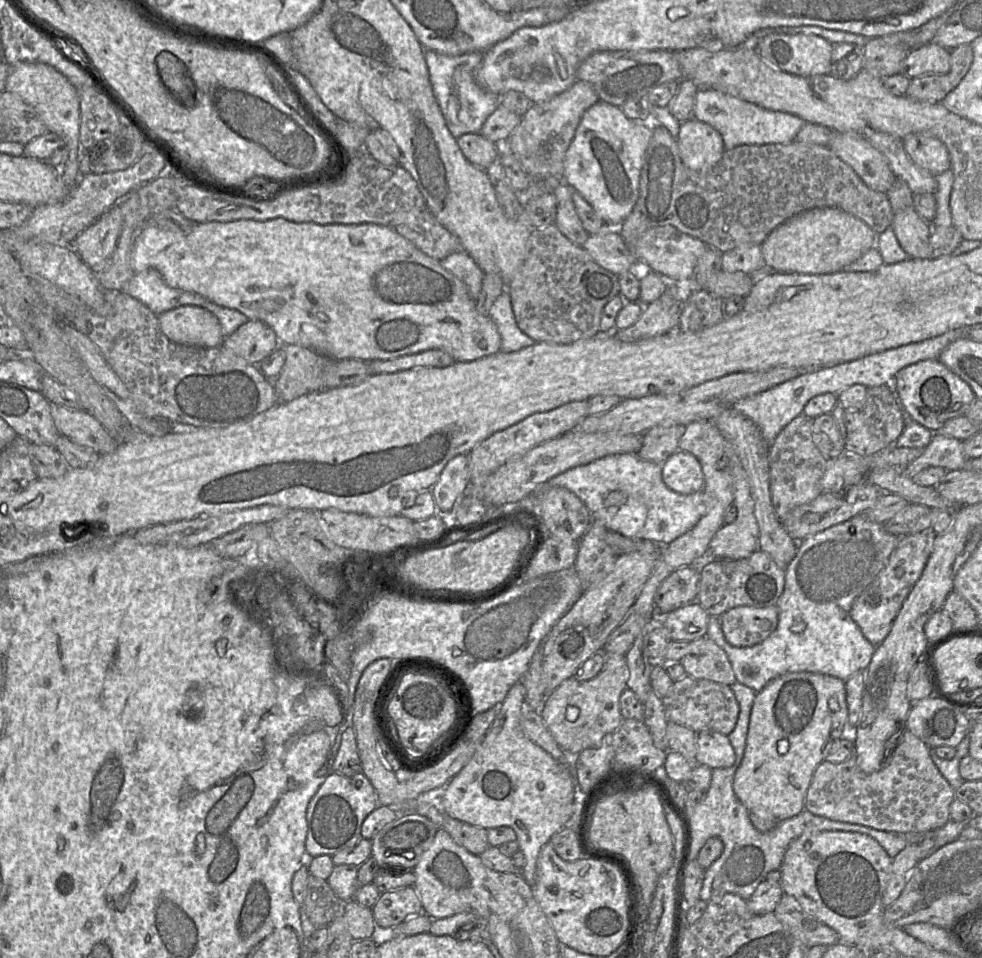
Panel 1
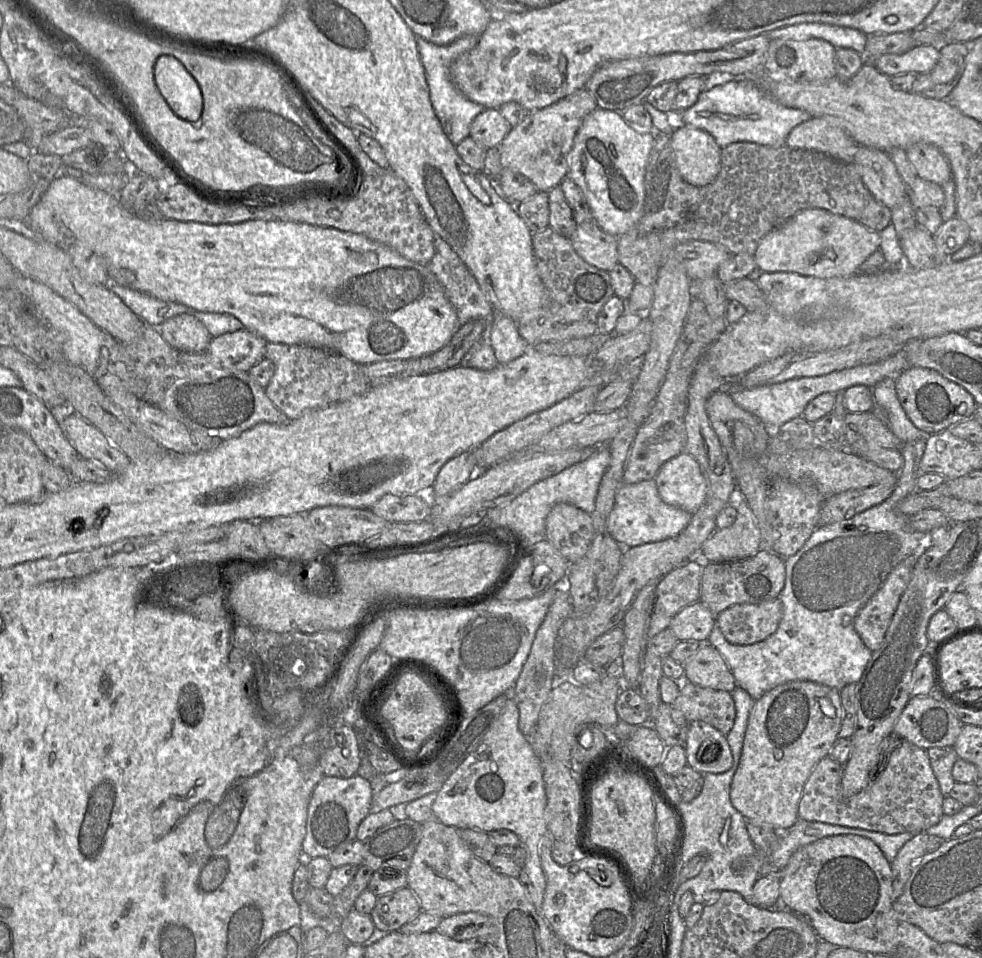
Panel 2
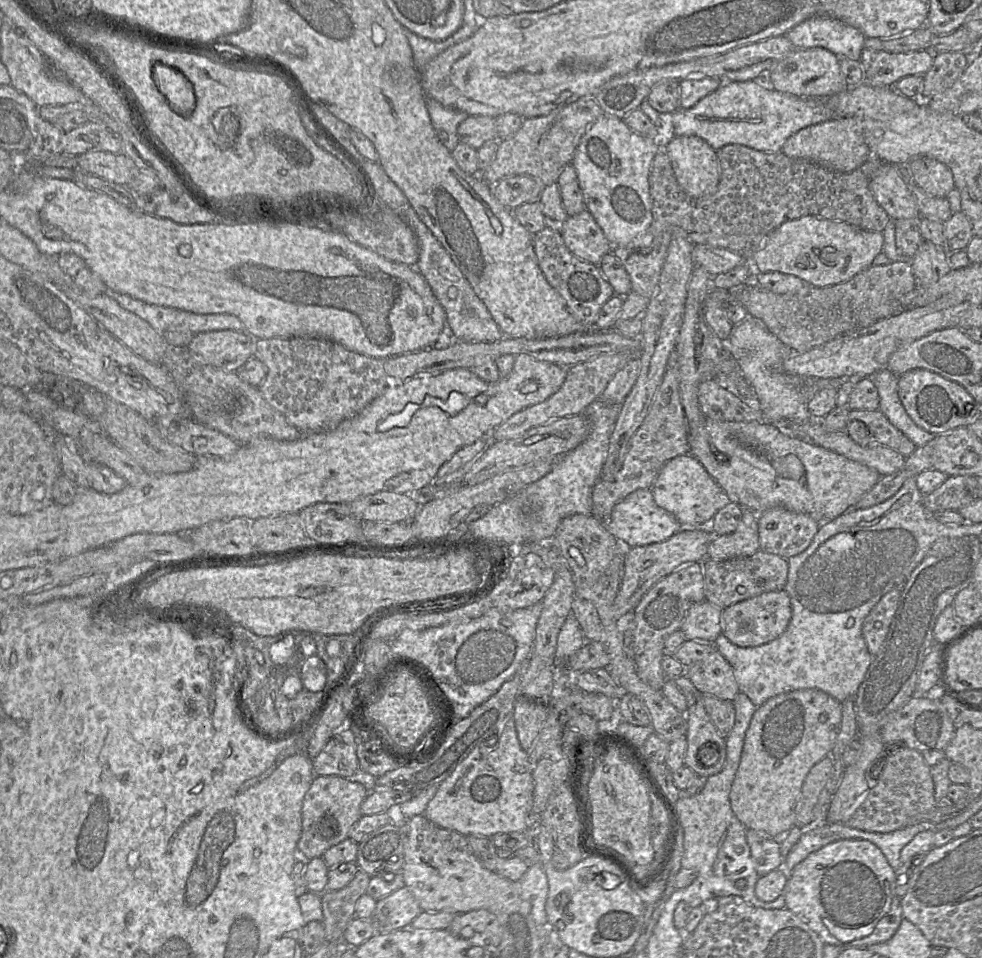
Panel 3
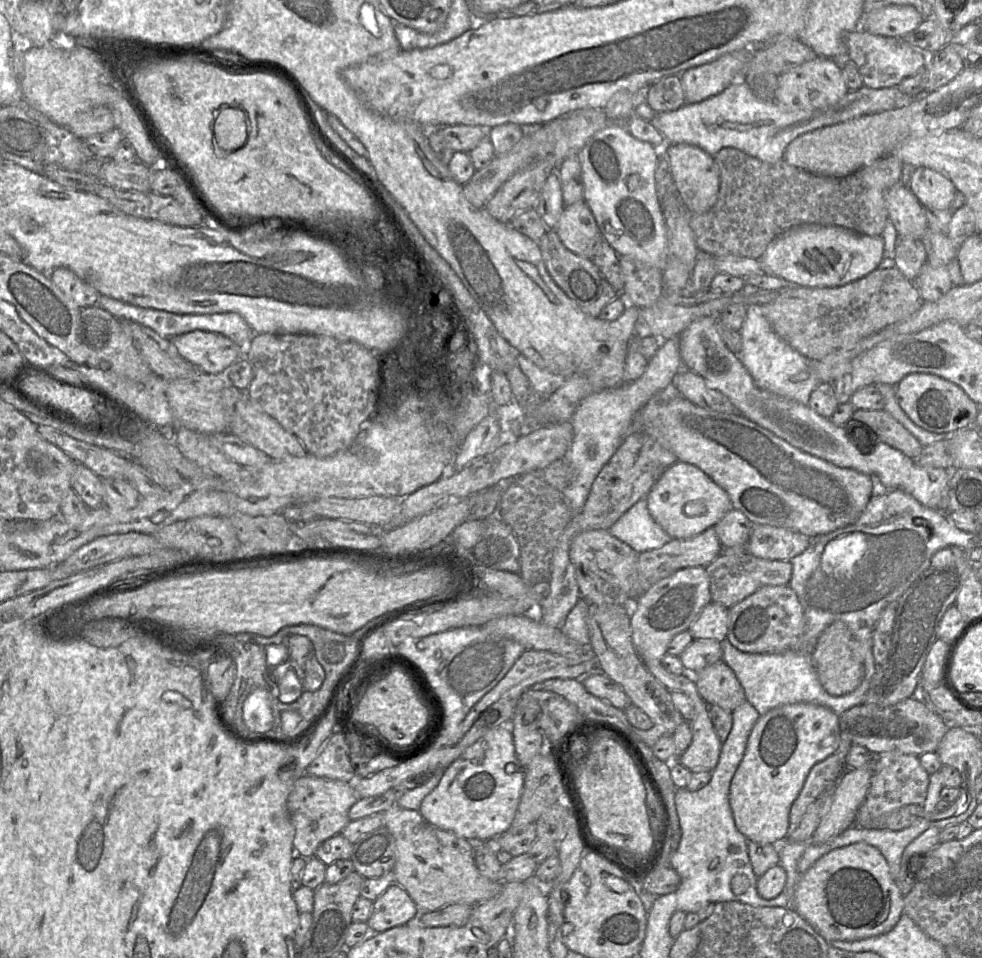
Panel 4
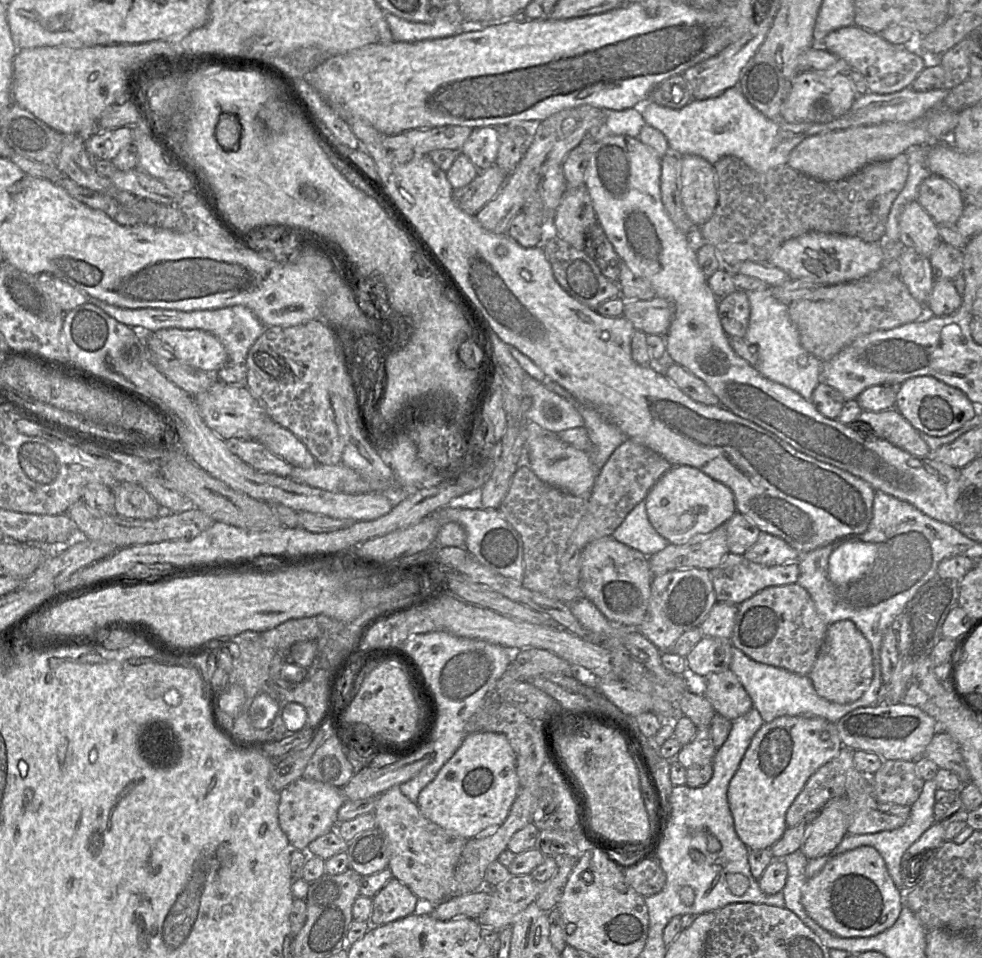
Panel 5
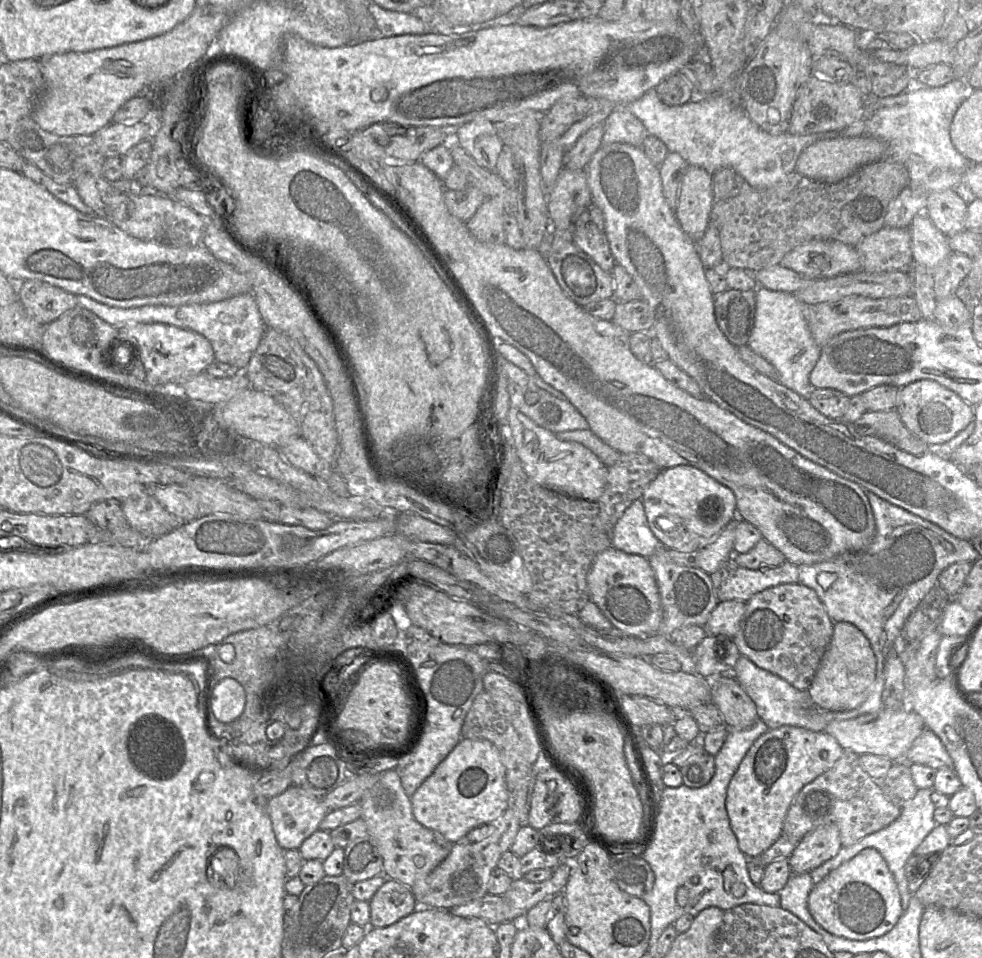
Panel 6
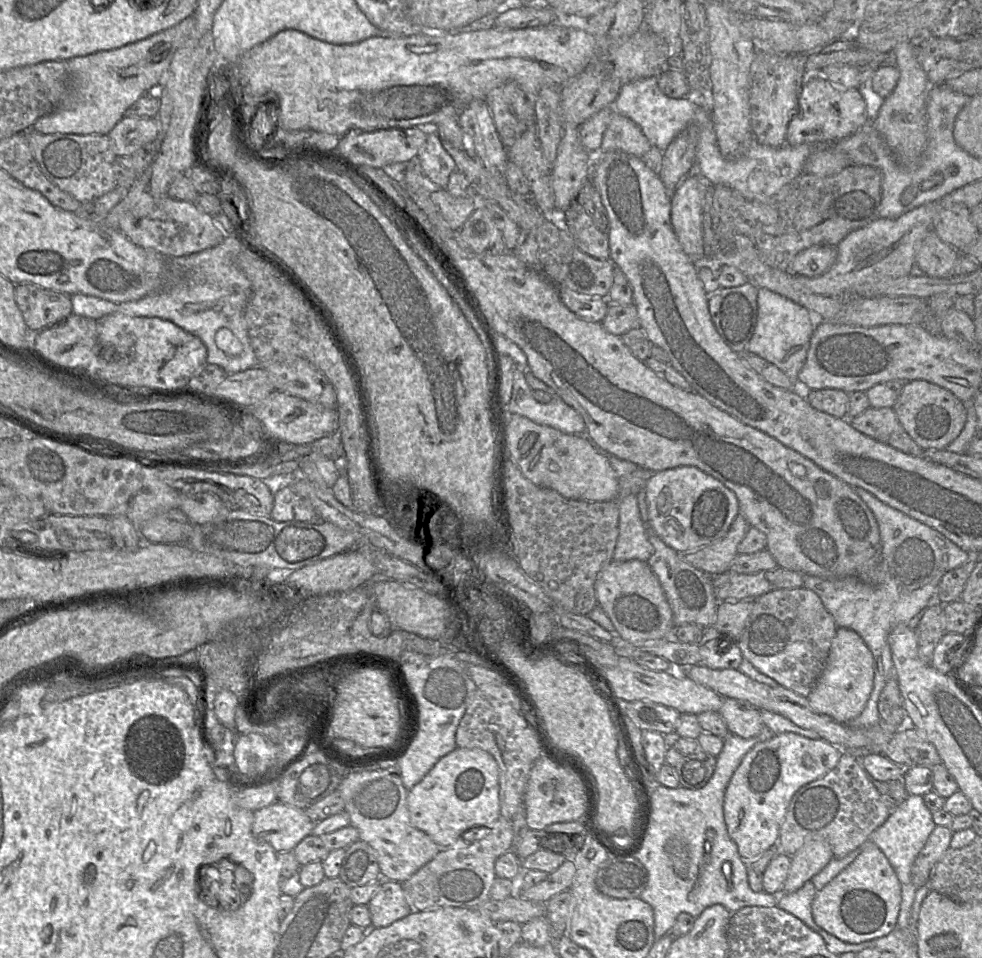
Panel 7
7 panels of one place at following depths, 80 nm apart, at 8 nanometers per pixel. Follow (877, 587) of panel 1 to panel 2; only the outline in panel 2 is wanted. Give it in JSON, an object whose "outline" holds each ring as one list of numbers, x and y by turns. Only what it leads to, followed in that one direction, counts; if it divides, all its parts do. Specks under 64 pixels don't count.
{"outline":[[917,554,899,563,855,617,854,627,872,652,884,640,900,598,910,582,916,561]]}

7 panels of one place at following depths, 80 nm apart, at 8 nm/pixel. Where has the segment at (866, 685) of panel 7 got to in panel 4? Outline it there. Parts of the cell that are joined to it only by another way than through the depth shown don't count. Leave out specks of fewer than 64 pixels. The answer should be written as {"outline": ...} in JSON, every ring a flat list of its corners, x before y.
{"outline":[[834,621,820,634,812,655,812,663,825,691,832,696,843,696,854,691,864,677,864,665,855,657,850,642,852,634,843,621]]}

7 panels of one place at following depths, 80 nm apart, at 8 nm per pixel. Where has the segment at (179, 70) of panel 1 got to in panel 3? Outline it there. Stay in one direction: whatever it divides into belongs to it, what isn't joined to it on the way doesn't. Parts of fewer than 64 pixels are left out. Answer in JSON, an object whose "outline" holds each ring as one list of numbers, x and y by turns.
{"outline":[[156,64,153,79,172,111,182,117,189,117,193,113,196,105,193,85,180,71]]}

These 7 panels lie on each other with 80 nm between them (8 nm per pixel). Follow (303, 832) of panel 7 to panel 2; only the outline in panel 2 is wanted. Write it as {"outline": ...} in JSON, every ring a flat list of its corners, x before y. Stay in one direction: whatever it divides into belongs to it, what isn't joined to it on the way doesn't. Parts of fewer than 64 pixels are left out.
{"outline":[[358,774,350,778,323,776,313,789,308,804,302,851,311,858,327,857,355,840,359,824,370,813,372,796,370,782]]}

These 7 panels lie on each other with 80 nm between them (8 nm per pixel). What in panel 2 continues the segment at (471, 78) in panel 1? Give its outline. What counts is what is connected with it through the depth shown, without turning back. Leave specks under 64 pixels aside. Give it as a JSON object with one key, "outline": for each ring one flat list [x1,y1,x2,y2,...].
{"outline":[[464,36,449,45,439,46,423,38,417,37,417,49,424,67,425,79,429,88,431,104,437,115,444,133,456,146,469,136,470,126,475,117,485,110,485,107,464,96,454,85,450,76,450,66,454,60,473,49,478,36]]}

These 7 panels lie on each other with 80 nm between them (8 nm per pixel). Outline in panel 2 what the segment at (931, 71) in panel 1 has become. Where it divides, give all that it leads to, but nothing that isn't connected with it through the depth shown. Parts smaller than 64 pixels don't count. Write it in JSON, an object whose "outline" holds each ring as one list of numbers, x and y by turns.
{"outline":[[930,45,915,46,903,54,886,54,872,62,883,74,892,77,898,74,923,74,937,64,940,51]]}

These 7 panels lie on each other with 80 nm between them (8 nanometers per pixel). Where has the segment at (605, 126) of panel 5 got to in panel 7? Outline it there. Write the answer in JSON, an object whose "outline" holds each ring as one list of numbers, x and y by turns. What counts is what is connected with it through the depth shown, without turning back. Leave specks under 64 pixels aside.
{"outline":[[614,110,604,132,600,153,620,150,642,158,651,144,641,128,628,117]]}

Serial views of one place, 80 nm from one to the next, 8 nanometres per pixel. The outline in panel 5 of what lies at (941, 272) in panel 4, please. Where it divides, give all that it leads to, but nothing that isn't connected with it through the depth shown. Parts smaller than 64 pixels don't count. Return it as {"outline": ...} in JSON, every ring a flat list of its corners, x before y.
{"outline":[[947,279,934,280,925,309,931,315,946,317,958,311,962,302,962,296,958,294,952,281]]}

